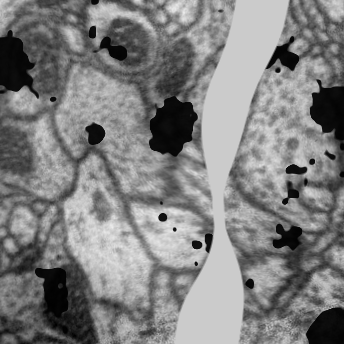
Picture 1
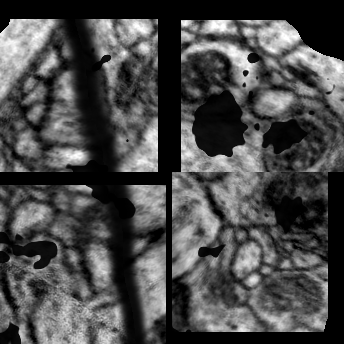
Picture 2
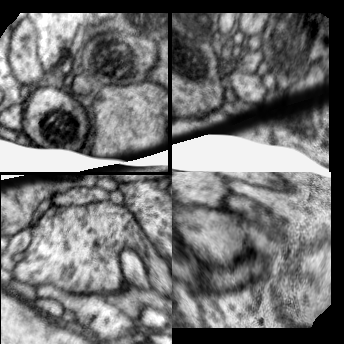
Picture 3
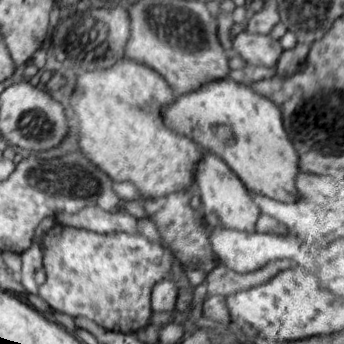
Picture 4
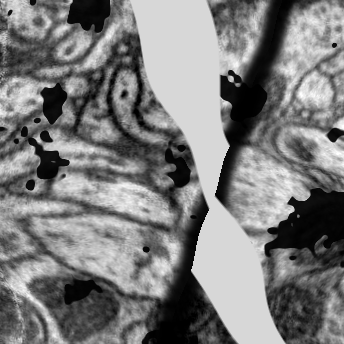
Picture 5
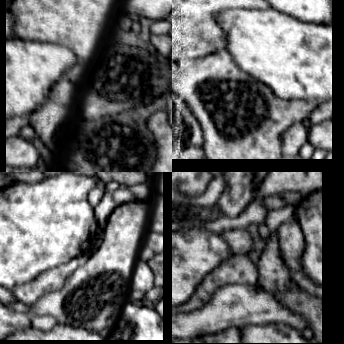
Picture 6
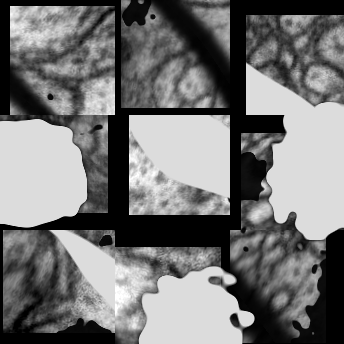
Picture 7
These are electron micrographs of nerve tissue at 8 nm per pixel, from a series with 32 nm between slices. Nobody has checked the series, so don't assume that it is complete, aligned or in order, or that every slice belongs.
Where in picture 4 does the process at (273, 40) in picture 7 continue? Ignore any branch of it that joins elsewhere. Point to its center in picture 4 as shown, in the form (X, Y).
(163, 296)

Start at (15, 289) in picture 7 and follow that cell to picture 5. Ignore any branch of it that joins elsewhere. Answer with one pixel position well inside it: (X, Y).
(126, 196)

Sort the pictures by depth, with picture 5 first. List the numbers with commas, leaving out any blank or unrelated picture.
5, 6, 4, 3, 1, 2, 7

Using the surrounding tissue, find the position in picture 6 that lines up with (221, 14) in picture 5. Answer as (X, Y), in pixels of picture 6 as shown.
(313, 200)

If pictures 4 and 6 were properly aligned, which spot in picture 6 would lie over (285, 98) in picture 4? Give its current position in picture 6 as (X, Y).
(282, 108)

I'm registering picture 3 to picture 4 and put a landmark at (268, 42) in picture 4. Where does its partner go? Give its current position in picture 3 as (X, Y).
(255, 80)

